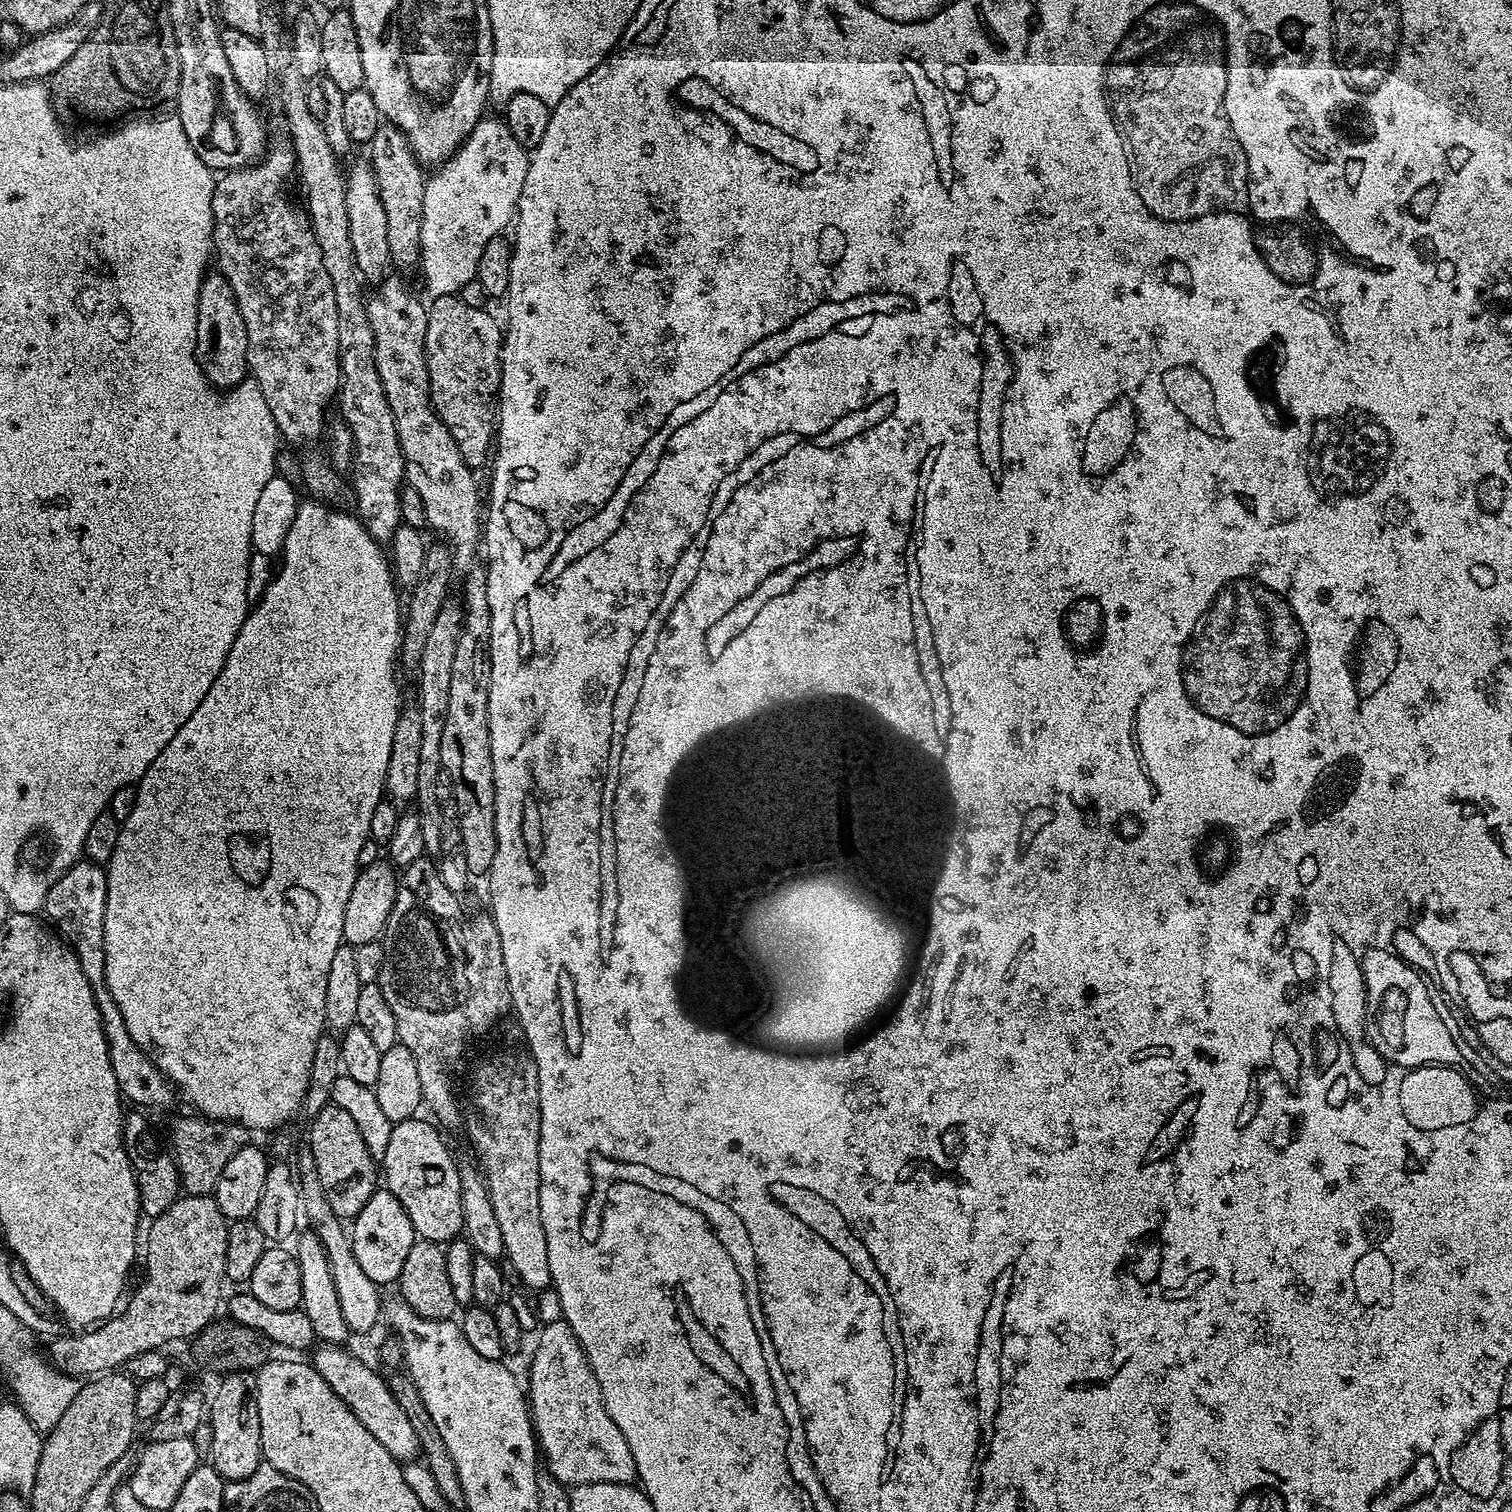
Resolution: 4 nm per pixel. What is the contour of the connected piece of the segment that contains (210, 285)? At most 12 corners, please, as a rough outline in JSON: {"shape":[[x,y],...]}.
{"shape":[[218,270],[200,287],[196,361],[217,390],[249,375],[246,322]]}

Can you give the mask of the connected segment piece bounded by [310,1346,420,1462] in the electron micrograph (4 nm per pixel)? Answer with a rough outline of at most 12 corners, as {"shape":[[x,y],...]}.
{"shape":[[344,1346],[310,1363],[354,1418],[401,1462],[420,1456],[405,1411]]}

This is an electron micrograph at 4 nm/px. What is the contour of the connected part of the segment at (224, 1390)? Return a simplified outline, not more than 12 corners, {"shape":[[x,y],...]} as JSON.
{"shape":[[230,1372],[210,1396],[212,1457],[225,1482],[262,1463],[256,1377]]}

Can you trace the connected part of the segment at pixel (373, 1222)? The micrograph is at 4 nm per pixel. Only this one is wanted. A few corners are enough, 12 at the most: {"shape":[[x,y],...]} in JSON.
{"shape":[[377,1190],[351,1224],[354,1257],[395,1285],[418,1238],[402,1202]]}

